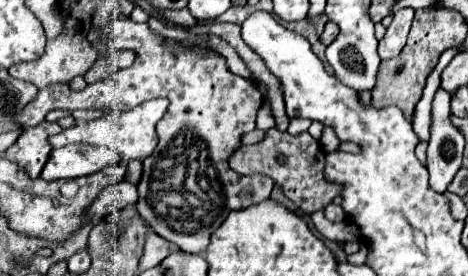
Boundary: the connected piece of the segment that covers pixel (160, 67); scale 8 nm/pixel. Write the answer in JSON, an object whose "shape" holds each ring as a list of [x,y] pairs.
{"shape":[[[114,19],[102,29],[104,35],[108,35],[111,47],[134,51],[136,61],[128,69],[118,71],[110,79],[92,83],[82,91],[72,91],[66,85],[52,85],[38,91],[36,99],[32,99],[32,103],[28,103],[28,107],[24,107],[20,115],[16,115],[16,123],[20,123],[22,127],[36,127],[52,109],[108,109],[120,113],[152,98],[168,99],[168,111],[158,121],[160,143],[156,145],[154,153],[144,159],[144,175],[138,183],[140,197],[136,207],[156,235],[174,243],[184,253],[204,253],[208,249],[212,231],[216,231],[216,227],[224,223],[230,211],[240,211],[244,207],[262,203],[270,197],[270,191],[274,187],[274,181],[266,175],[242,177],[228,167],[228,157],[240,147],[242,135],[256,129],[256,111],[262,105],[262,95],[250,81],[232,75],[226,67],[226,59],[216,53],[202,55],[198,51],[166,51],[162,37],[152,33],[146,23],[134,23],[132,19]]]}

